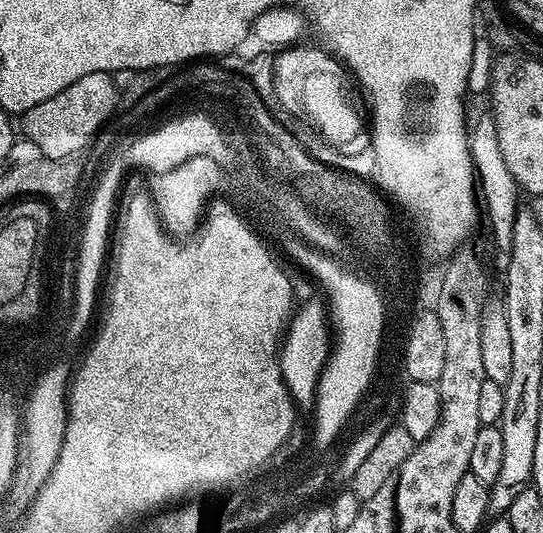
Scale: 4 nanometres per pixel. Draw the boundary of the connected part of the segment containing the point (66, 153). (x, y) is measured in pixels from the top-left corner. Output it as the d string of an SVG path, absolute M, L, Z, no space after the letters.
M111 72L88 73L88 77L72 81L68 89L60 89L56 97L48 97L48 101L40 101L40 105L28 109L21 116L20 131L38 146L45 158L69 160L77 151L85 152L95 142L99 132L111 122L114 106L119 103L120 94Z

